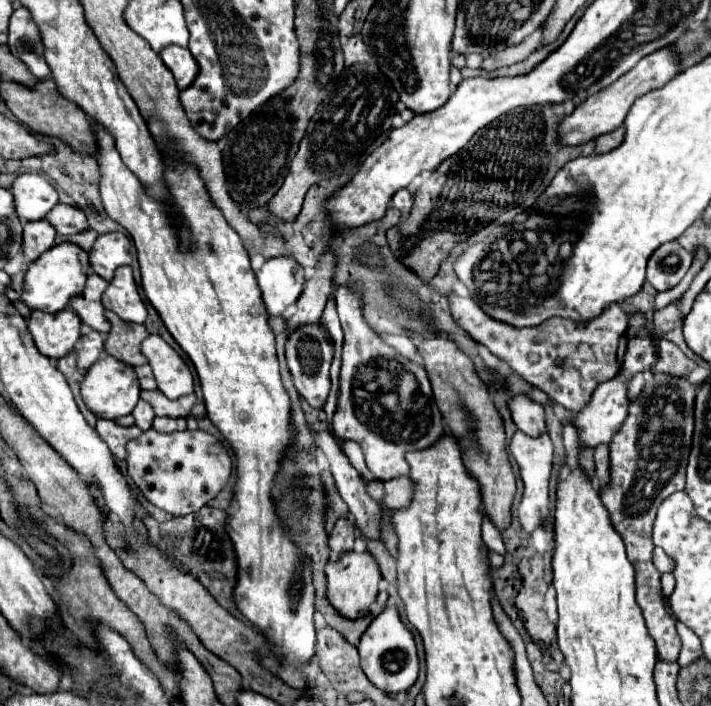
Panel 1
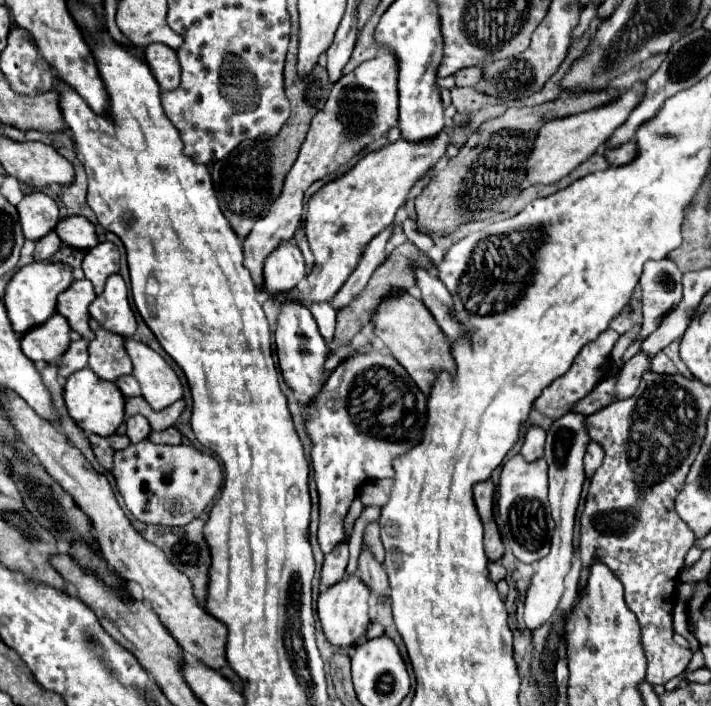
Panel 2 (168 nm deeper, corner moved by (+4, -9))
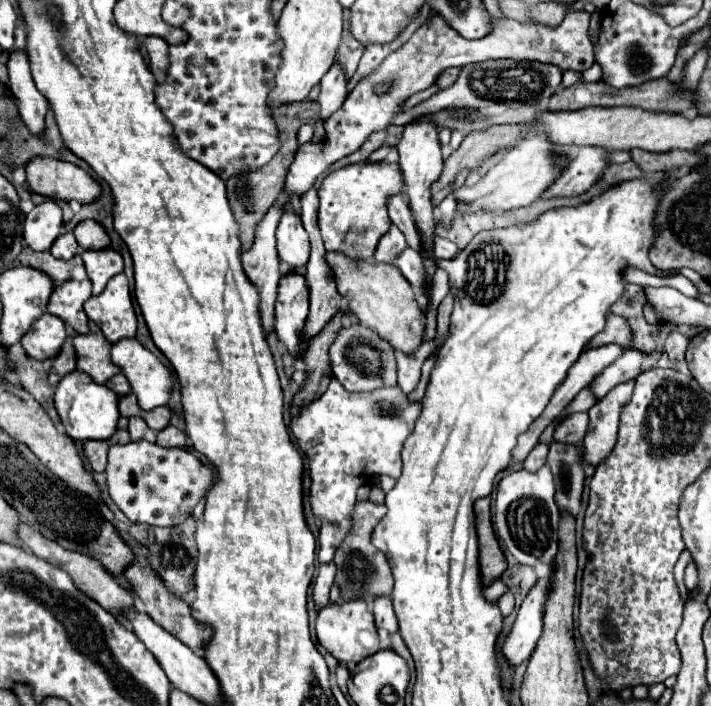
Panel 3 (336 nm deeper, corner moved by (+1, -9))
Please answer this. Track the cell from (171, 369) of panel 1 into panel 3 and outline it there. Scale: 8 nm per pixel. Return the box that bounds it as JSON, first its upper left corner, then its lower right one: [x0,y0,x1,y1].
[112,338,174,410]

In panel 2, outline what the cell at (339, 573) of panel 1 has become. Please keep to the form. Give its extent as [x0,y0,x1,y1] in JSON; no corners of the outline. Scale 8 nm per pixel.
[317,576,369,648]

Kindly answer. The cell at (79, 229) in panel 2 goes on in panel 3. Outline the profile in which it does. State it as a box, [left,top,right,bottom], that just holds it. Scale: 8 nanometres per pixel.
[74,220,110,250]

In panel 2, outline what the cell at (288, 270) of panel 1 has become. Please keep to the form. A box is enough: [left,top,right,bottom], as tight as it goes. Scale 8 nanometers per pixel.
[265,242,305,292]

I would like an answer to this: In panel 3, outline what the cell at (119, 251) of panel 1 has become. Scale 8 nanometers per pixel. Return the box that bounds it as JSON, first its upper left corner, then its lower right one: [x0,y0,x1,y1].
[82,248,124,296]

